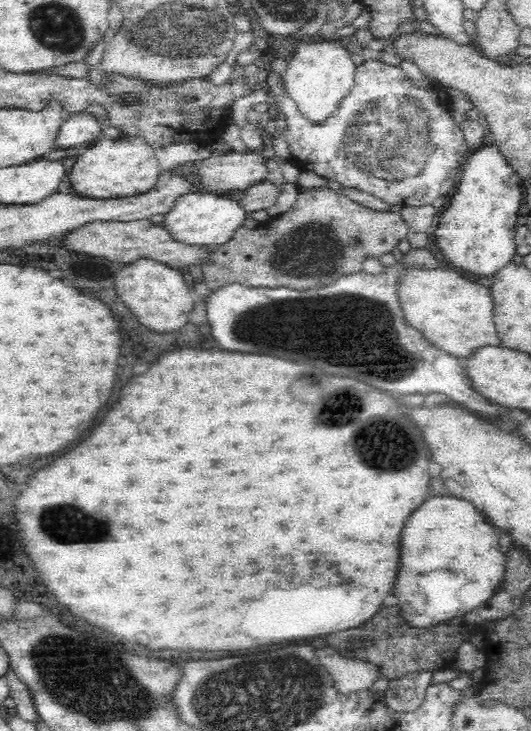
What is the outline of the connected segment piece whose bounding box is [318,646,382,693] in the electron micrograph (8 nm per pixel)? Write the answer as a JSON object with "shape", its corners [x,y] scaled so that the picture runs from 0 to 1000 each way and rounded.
{"shape":[[[614,884],[599,889],[599,903],[616,915],[631,940],[648,948],[674,947],[697,941],[718,922],[718,910],[689,900],[674,903],[644,897],[633,886]]]}

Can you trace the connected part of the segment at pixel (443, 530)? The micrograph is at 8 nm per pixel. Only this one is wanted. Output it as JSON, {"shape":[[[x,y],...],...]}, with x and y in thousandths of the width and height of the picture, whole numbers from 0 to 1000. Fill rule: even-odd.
{"shape":[[[829,679],[806,681],[783,700],[776,700],[753,728],[753,772],[738,802],[738,815],[753,832],[753,843],[780,859],[802,859],[847,848],[855,843],[874,844],[878,837],[919,821],[949,791],[949,763],[934,752],[938,733],[900,706],[900,700],[874,684]]]}

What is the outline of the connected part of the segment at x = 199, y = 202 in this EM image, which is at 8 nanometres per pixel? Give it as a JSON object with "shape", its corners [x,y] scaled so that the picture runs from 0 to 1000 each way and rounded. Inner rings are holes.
{"shape":[[[358,264],[330,276],[330,280],[311,293],[305,308],[299,308],[324,328],[354,337],[390,338],[416,335],[429,331],[448,306],[458,306],[460,289],[448,278],[431,269],[395,264]]]}

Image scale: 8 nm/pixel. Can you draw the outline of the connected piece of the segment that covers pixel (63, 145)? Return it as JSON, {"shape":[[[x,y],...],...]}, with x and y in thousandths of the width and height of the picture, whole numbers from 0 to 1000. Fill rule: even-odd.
{"shape":[[[166,153],[121,160],[104,192],[104,202],[124,205],[183,187],[190,174],[177,159]]]}

